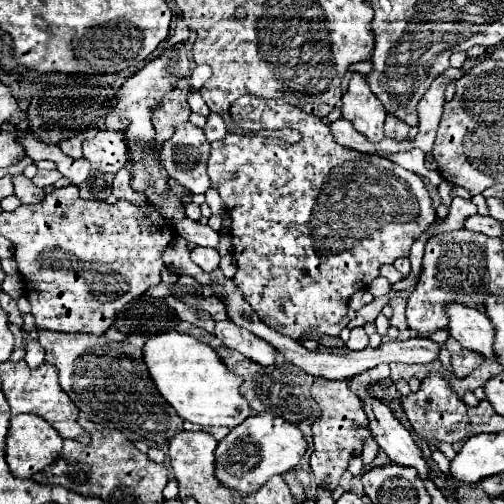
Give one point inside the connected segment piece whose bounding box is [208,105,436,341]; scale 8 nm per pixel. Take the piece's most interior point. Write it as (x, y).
(311, 223)

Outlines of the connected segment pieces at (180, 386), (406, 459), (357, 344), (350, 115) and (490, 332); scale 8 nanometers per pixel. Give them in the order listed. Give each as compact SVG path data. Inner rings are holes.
M166 331L152 335L144 343L142 353L156 389L184 421L198 425L226 425L232 429L250 415L250 407L238 389L244 379L230 373L210 345L178 331Z
M382 363L382 365L376 365L374 369L370 369L368 375L360 375L360 377L354 375L354 377L350 377L348 381L350 381L352 389L356 389L356 393L360 393L360 397L364 397L366 413L368 413L368 421L370 421L370 429L372 429L372 433L374 433L374 441L386 451L386 455L390 457L392 463L404 465L404 467L414 467L414 469L418 469L422 481L428 481L428 479L430 479L430 467L428 467L428 461L422 457L422 449L414 443L412 433L394 417L394 413L390 411L390 407L382 405L382 401L380 401L376 395L372 395L372 393L368 391L368 385L370 385L370 383L378 383L378 381L382 381L382 379L386 379L386 377L390 377L390 365L388 365L388 363Z
M354 327L350 331L350 339L346 341L346 345L348 345L348 349L364 349L364 347L368 347L368 335L366 335L364 327Z
M354 71L348 91L342 95L342 117L348 119L356 131L364 133L370 141L384 139L384 105L370 91L362 73Z
M450 303L448 317L450 335L462 347L480 353L486 361L498 361L494 353L494 325L486 313L460 303Z

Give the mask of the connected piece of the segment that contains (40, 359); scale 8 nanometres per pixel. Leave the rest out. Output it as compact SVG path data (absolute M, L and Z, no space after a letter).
M36 339L26 341L26 363L30 369L36 369L38 365L44 363L44 349L40 347L40 343Z

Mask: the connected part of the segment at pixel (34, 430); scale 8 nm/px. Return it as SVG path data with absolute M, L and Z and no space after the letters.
M20 415L10 419L10 431L6 437L6 461L14 477L30 479L34 473L46 469L46 465L52 465L52 461L56 461L60 453L62 453L62 437L44 419L36 415Z

